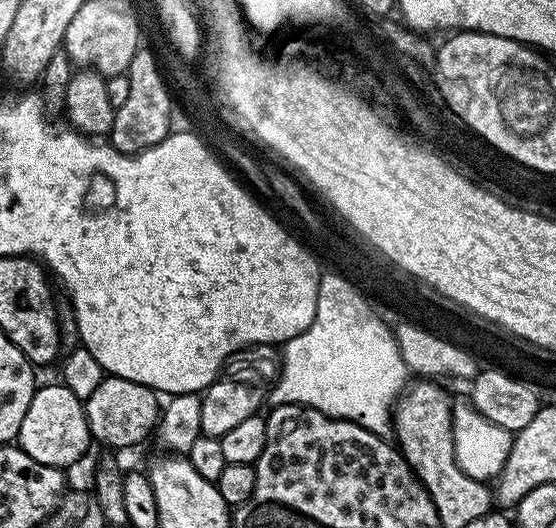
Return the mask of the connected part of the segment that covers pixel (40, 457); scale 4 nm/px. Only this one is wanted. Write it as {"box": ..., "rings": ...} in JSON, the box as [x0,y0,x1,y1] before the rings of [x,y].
{"box":[16,384,91,471],"rings":[[[42,384],[34,391],[31,404],[27,407],[27,415],[23,415],[23,427],[19,427],[16,444],[24,453],[31,455],[31,459],[35,459],[35,463],[47,463],[47,467],[55,467],[65,471],[68,470],[68,465],[75,464],[88,451],[89,445],[91,446],[91,438],[82,398],[72,393],[65,384],[56,384]]]}

